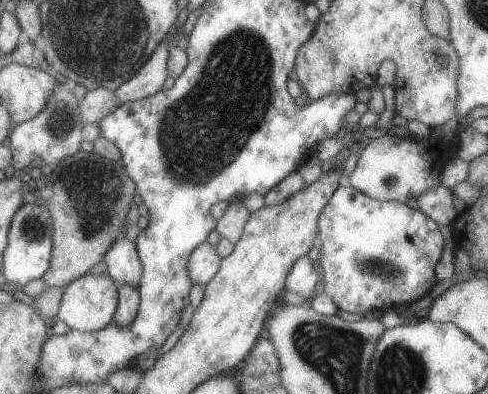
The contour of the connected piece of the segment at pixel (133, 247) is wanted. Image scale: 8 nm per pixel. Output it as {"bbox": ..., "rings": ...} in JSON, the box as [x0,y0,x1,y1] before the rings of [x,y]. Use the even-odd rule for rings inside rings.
{"bbox":[105,236,144,288],"rings":[[[126,236],[118,238],[106,254],[105,261],[108,264],[108,274],[114,278],[118,287],[130,284],[139,288],[144,265],[136,241],[130,241]]]}

